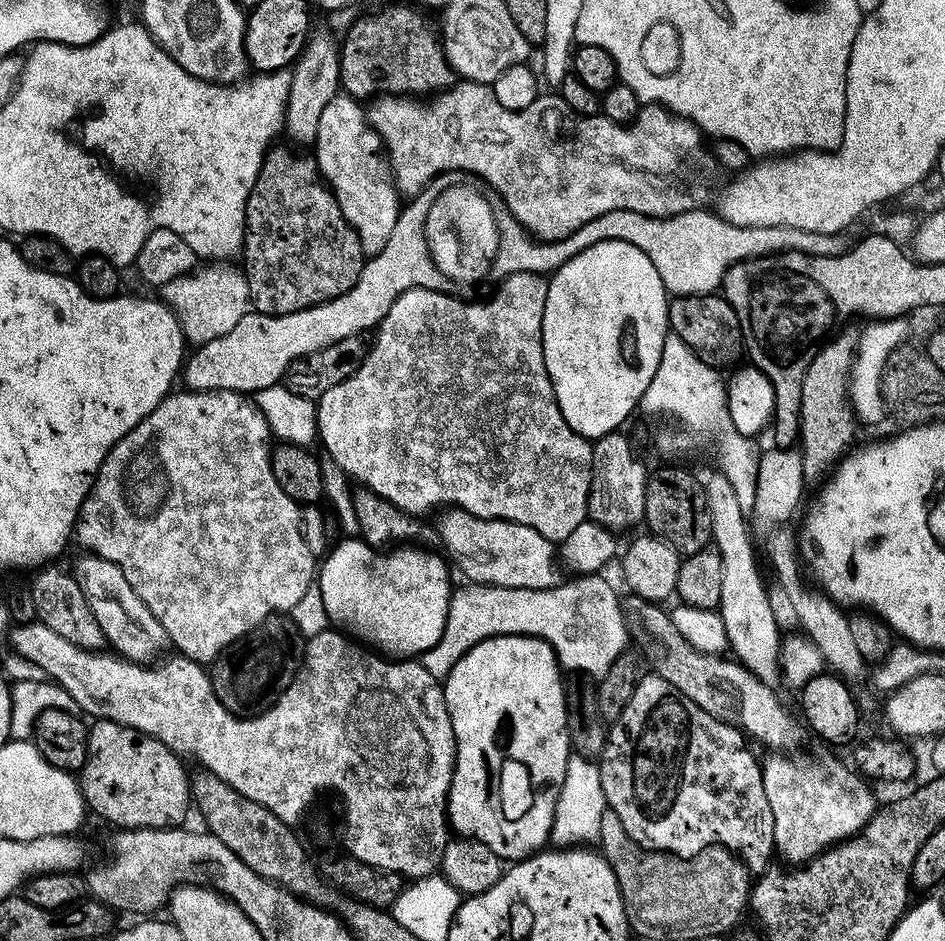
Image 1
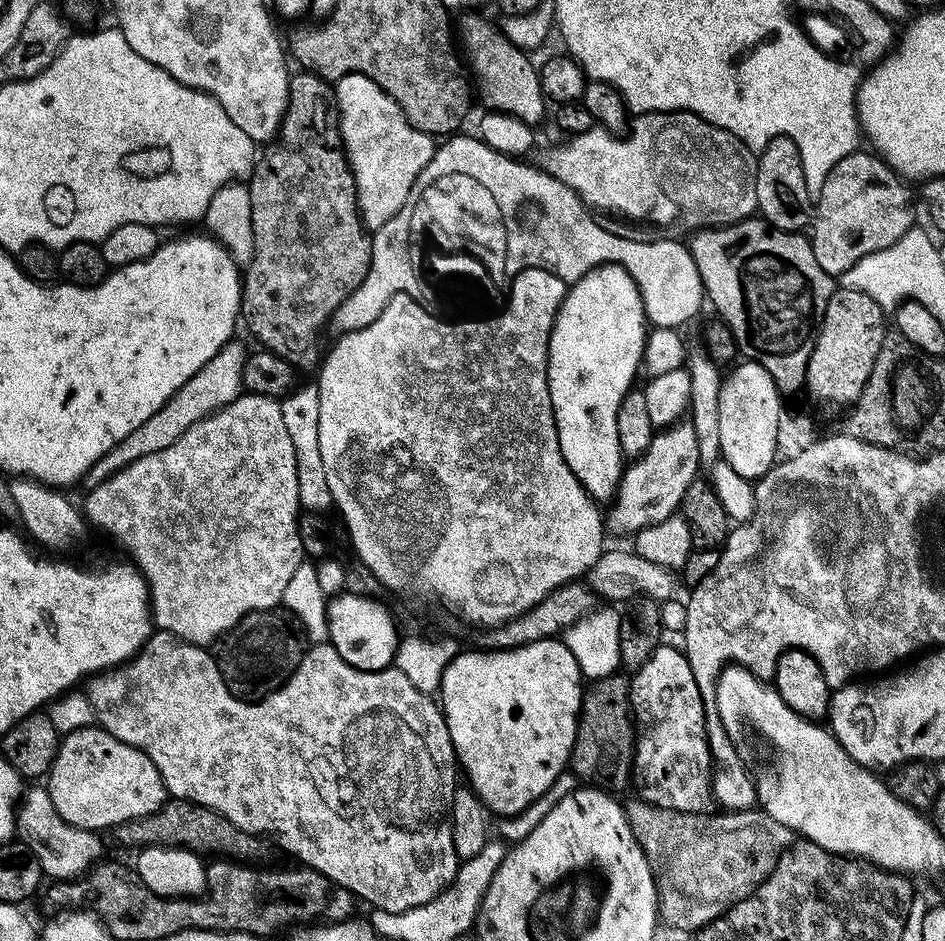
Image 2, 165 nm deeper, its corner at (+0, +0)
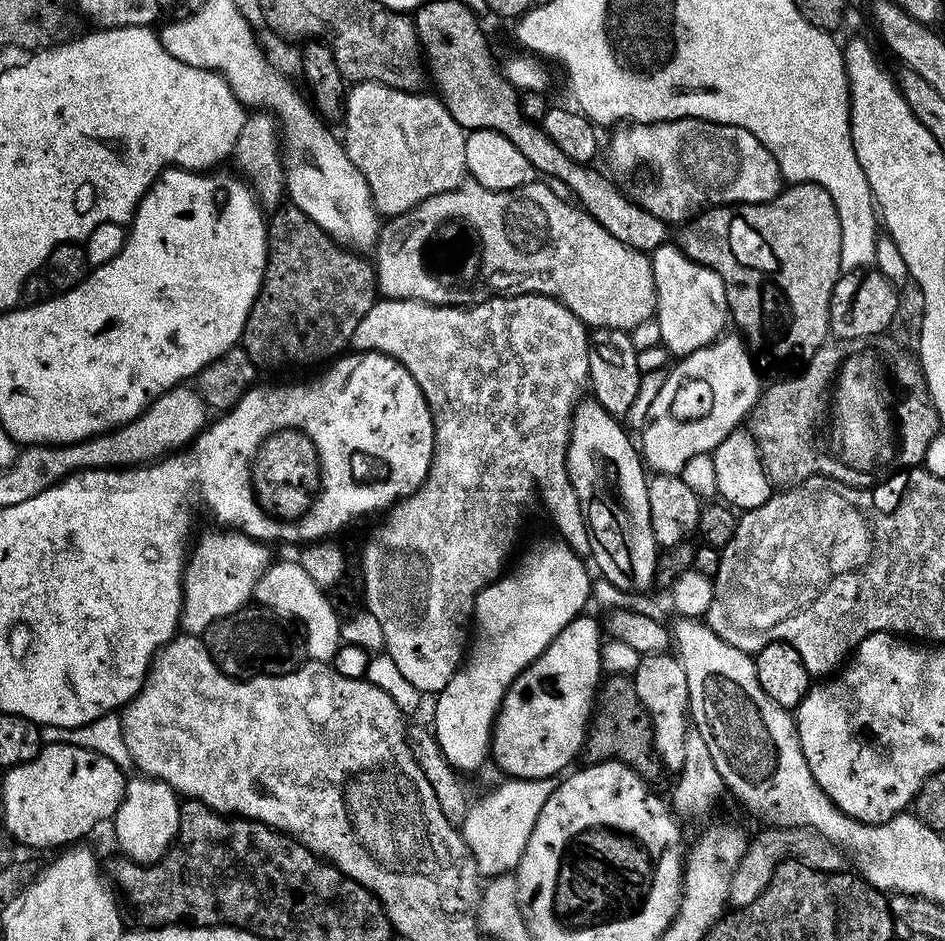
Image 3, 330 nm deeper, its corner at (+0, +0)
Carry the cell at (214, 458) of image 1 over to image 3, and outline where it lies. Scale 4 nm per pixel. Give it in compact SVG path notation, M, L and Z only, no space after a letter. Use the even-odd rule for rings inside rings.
M240 530L220 531L224 532L208 532L200 541L197 539L184 565L184 605L180 623L188 634L203 633L215 620L245 607L253 599L262 574L274 560L268 553L267 543L253 540Z

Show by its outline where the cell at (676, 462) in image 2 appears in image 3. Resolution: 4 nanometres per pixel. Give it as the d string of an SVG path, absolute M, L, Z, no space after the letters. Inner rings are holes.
M727 333L688 356L667 371L658 395L647 403L640 441L643 463L657 475L679 475L686 462L698 454L713 453L755 409L762 383L754 368L751 351L743 337Z

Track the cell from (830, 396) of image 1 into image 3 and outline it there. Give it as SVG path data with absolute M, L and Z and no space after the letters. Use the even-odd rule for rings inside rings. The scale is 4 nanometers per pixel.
M875 267L845 271L838 278L830 298L828 327L831 335L846 340L842 342L864 342L887 333L884 331L895 322L896 311L900 308L900 296L896 292L899 292L897 285L890 283Z

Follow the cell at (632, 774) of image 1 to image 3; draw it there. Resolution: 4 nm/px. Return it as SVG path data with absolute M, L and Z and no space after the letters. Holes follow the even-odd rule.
M658 652L652 655L641 655L634 679L638 698L652 720L654 746L660 756L660 762L669 773L679 773L680 767L686 762L690 735L686 670L675 655Z

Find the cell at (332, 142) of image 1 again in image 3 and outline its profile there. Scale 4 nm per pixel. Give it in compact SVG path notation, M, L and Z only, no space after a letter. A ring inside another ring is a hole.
M361 80L353 83L346 92L346 111L342 117L342 125L344 124L344 136L342 132L342 143L348 149L348 157L350 162L354 162L354 166L358 166L358 170L362 170L362 174L366 178L366 182L370 186L370 194L372 195L372 205L376 207L377 213L381 217L391 218L394 216L405 216L411 208L419 206L423 200L430 198L434 194L442 194L454 190L466 180L466 146L464 138L465 129L458 126L458 122L454 122L454 118L450 118L450 114L446 110L443 100L432 96L420 96L419 91L403 92L397 88L391 88L385 84L379 84L373 80Z

